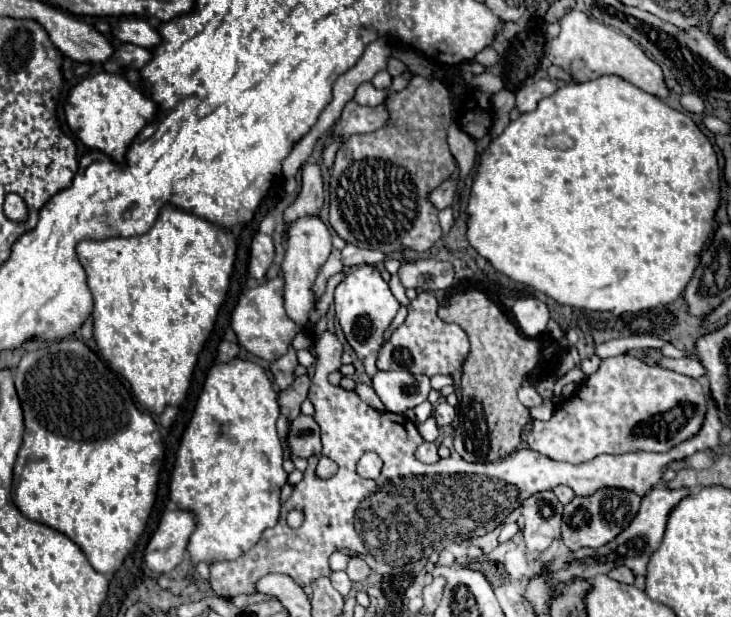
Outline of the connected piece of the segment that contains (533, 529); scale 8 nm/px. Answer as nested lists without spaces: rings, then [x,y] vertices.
[[[547,490],[527,498],[521,508],[525,520],[523,536],[527,542],[527,550],[531,554],[541,554],[555,538],[561,538],[563,504],[551,490]]]

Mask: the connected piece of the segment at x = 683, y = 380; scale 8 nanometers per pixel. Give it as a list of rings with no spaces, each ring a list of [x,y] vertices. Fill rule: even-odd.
[[[615,356],[601,362],[599,370],[579,386],[577,394],[569,400],[561,402],[549,422],[533,422],[533,430],[527,436],[531,450],[539,454],[569,462],[583,464],[593,460],[599,454],[627,454],[627,452],[667,452],[671,446],[695,436],[705,420],[707,398],[701,384],[695,378],[687,378],[683,374],[675,374],[673,370],[661,368],[657,364],[645,364],[635,356]]]

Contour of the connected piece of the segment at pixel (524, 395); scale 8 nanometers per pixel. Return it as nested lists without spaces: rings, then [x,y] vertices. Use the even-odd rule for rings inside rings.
[[[523,386],[523,388],[519,390],[519,400],[521,400],[527,408],[535,408],[535,406],[541,406],[541,404],[543,404],[541,394],[539,394],[533,386]]]

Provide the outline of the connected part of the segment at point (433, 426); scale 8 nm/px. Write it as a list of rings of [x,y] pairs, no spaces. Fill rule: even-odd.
[[[433,416],[429,417],[424,424],[419,425],[418,431],[427,442],[434,442],[439,436],[439,428]]]

